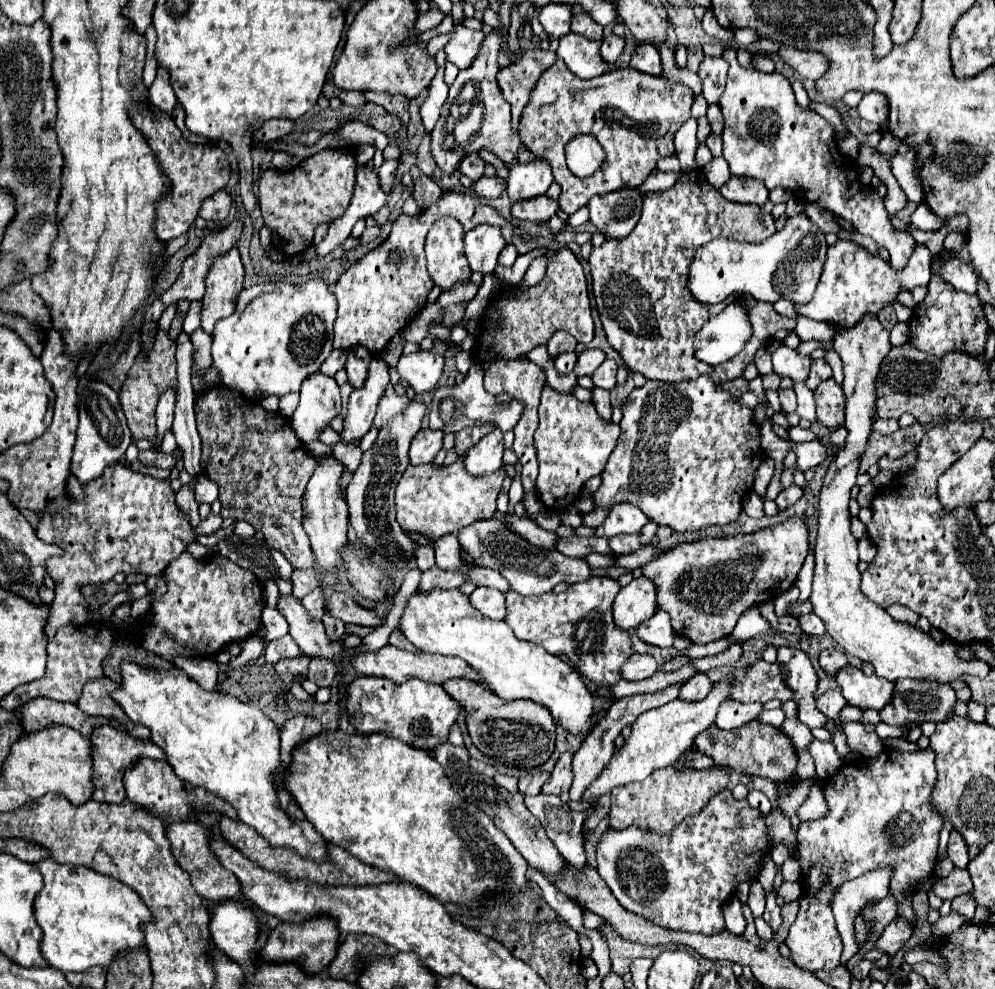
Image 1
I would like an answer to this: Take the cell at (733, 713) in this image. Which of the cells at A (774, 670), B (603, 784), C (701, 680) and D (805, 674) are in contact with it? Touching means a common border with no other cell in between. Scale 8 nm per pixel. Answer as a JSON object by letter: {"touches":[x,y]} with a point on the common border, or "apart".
{"A":{"touches":[746,702]},"B":{"touches":[718,709]},"C":"apart","D":"apart"}

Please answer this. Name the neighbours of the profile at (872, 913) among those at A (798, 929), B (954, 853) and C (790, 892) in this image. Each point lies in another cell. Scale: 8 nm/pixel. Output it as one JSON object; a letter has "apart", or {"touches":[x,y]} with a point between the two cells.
{"A":{"touches":[894,898]},"B":"apart","C":"apart"}

